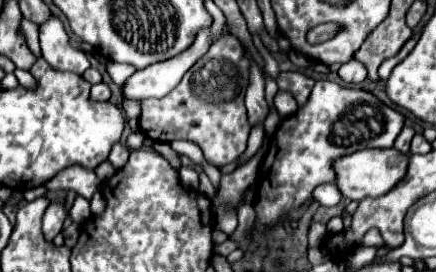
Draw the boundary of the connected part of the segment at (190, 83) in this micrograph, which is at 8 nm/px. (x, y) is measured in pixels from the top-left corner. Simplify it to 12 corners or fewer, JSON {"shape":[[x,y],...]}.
{"shape":[[221,37],[163,99],[153,141],[187,139],[215,165],[243,155],[249,59]]}

